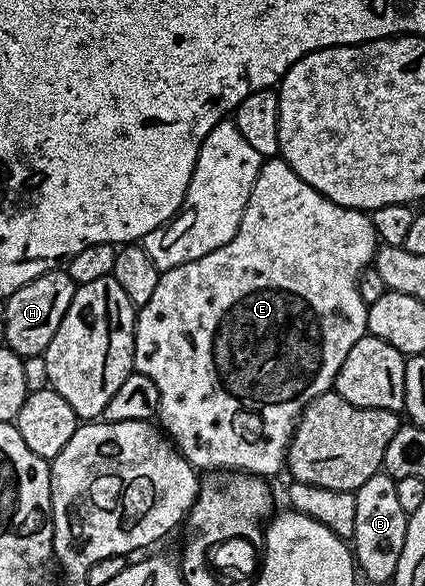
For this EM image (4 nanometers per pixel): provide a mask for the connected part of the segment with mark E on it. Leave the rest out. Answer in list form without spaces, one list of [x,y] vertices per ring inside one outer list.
[[[276,156],[266,159],[257,172],[249,204],[245,204],[245,212],[233,240],[197,260],[189,260],[189,264],[177,264],[177,268],[169,268],[160,273],[157,288],[150,297],[149,304],[138,307],[137,310],[133,370],[134,373],[149,376],[149,380],[153,380],[159,393],[158,425],[196,471],[238,470],[245,474],[268,476],[267,474],[275,474],[279,469],[284,469],[287,446],[291,442],[291,433],[295,431],[295,423],[300,414],[314,398],[328,393],[334,387],[341,363],[345,356],[349,356],[349,348],[353,348],[353,344],[357,344],[357,340],[361,340],[367,333],[368,306],[361,300],[359,277],[363,270],[372,265],[376,249],[375,229],[364,211],[329,200],[324,194],[305,184],[305,180],[301,180],[301,176],[297,176],[297,172],[293,172],[293,168],[282,157]]]

